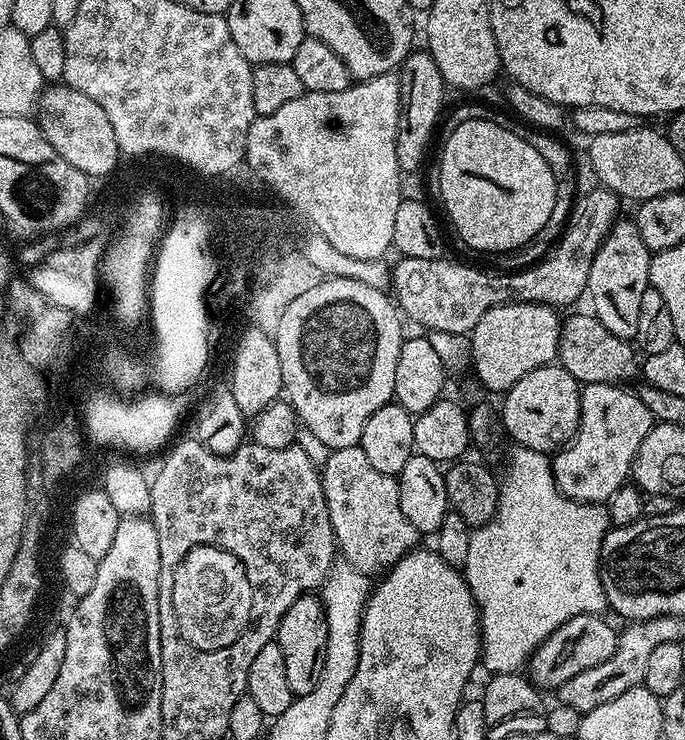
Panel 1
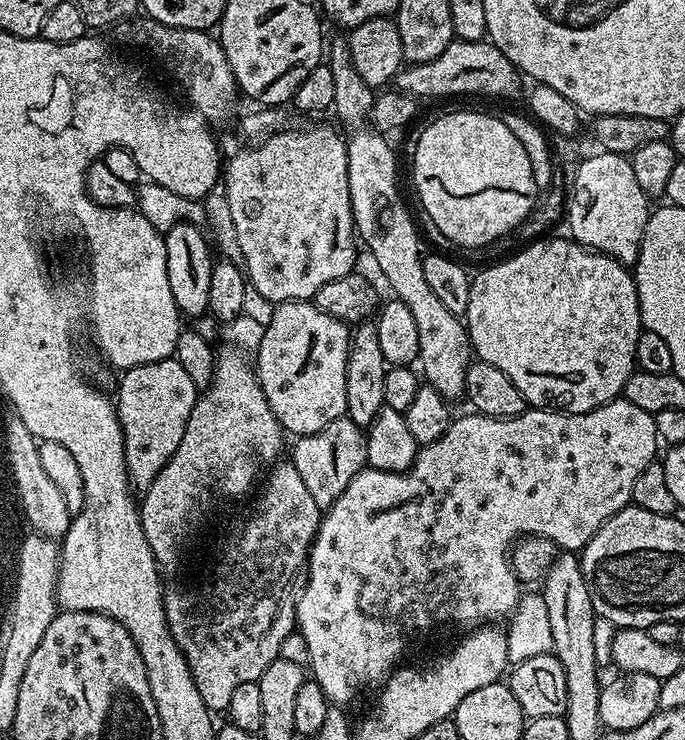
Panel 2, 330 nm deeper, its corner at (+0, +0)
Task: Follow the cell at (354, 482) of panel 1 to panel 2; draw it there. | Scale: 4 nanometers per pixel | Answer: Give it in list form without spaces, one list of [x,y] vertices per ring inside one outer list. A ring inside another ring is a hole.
[[[347,415],[339,416],[330,426],[314,434],[295,437],[290,463],[298,470],[302,483],[321,510],[327,510],[350,486],[350,482],[366,467],[366,432]]]

